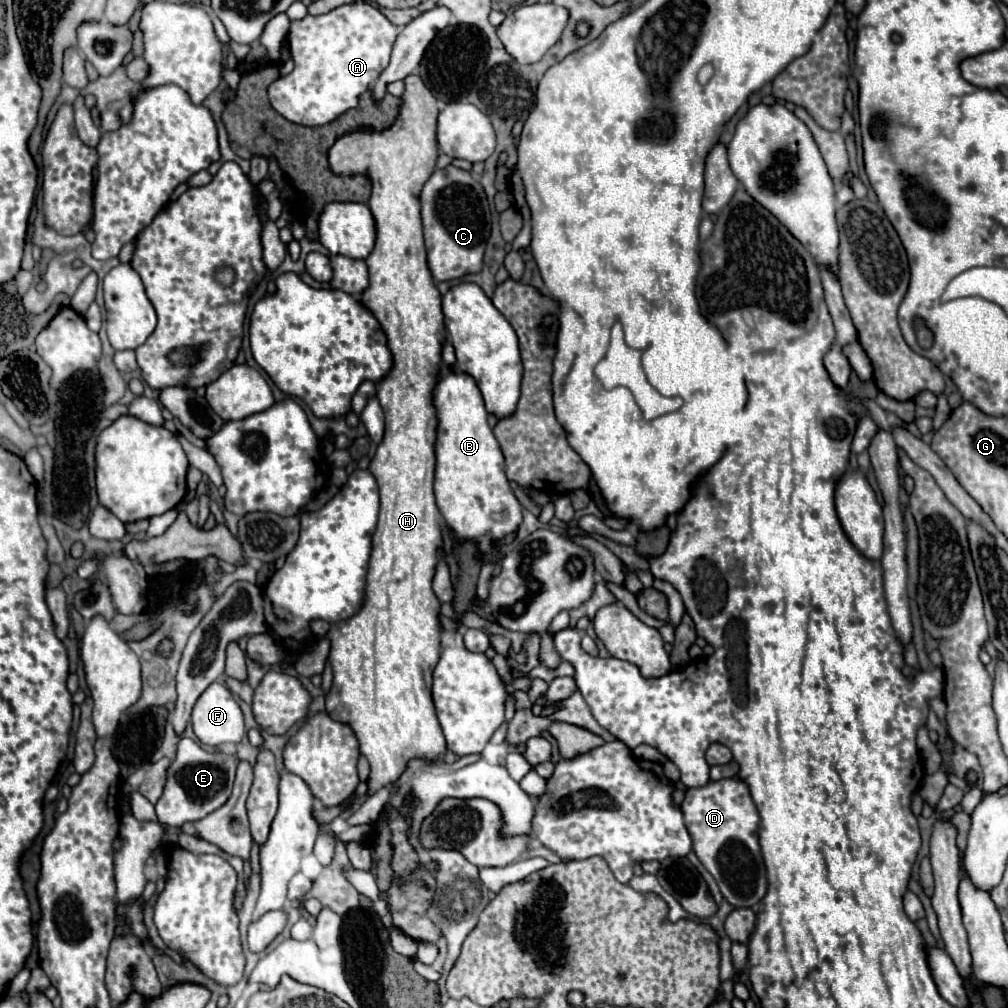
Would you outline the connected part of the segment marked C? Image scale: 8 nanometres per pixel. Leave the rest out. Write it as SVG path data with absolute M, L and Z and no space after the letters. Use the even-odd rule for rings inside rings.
M448 165L446 169L432 173L420 193L420 199L428 265L432 261L434 281L452 281L468 273L480 273L486 241L490 237L490 207L482 185L468 171Z

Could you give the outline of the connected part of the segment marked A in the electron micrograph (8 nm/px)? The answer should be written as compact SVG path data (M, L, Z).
M356 1L352 5L342 5L332 9L330 13L312 17L306 15L302 21L290 23L288 33L288 47L292 53L294 69L292 73L278 77L268 87L270 105L288 121L308 127L320 127L330 121L334 121L338 115L342 115L348 109L354 109L358 105L358 99L362 93L366 93L372 83L378 79L378 75L388 67L392 45L398 37L398 27L392 25L374 5L368 1Z

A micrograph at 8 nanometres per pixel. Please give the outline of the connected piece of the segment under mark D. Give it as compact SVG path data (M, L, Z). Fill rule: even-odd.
M740 777L708 781L704 787L686 789L680 805L692 847L700 863L714 875L724 899L734 907L754 907L766 895L768 879L758 843L758 809L748 785Z

